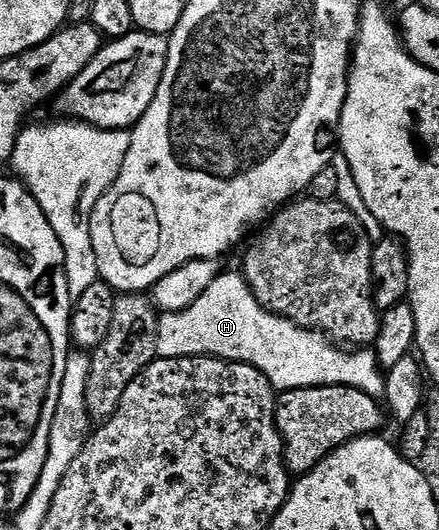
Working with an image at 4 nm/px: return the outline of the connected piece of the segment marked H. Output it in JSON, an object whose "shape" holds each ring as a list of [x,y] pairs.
{"shape":[[[224,271],[193,306],[160,315],[155,351],[158,359],[216,356],[218,360],[252,364],[280,390],[330,384],[350,388],[365,386],[371,370],[367,368],[367,358],[349,358],[349,350],[332,342],[324,333],[303,328],[264,307],[247,283],[247,277],[235,272]]]}

